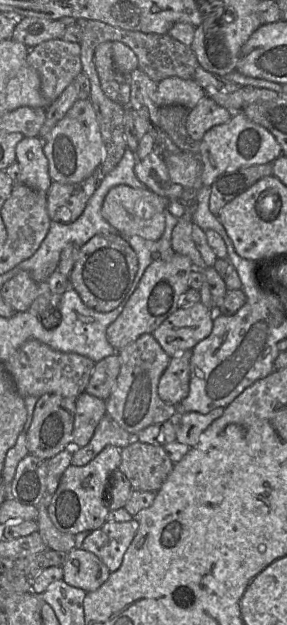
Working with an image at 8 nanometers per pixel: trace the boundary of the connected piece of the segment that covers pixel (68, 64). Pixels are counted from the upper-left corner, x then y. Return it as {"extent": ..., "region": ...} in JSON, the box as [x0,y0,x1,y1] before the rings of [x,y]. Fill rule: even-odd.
{"extent":[27,38,82,103],"region":[[[63,38],[42,42],[29,48],[27,63],[40,77],[40,90],[51,103],[82,72],[81,47]]]}

